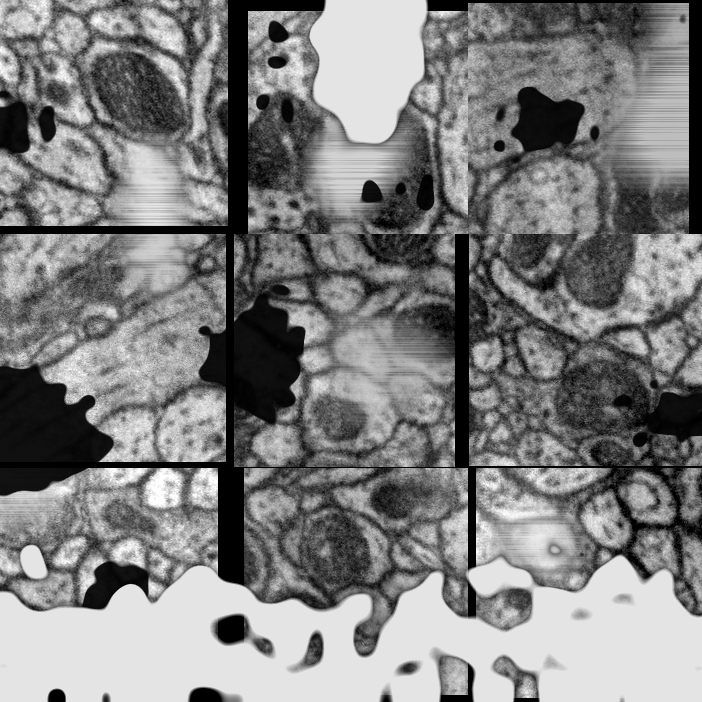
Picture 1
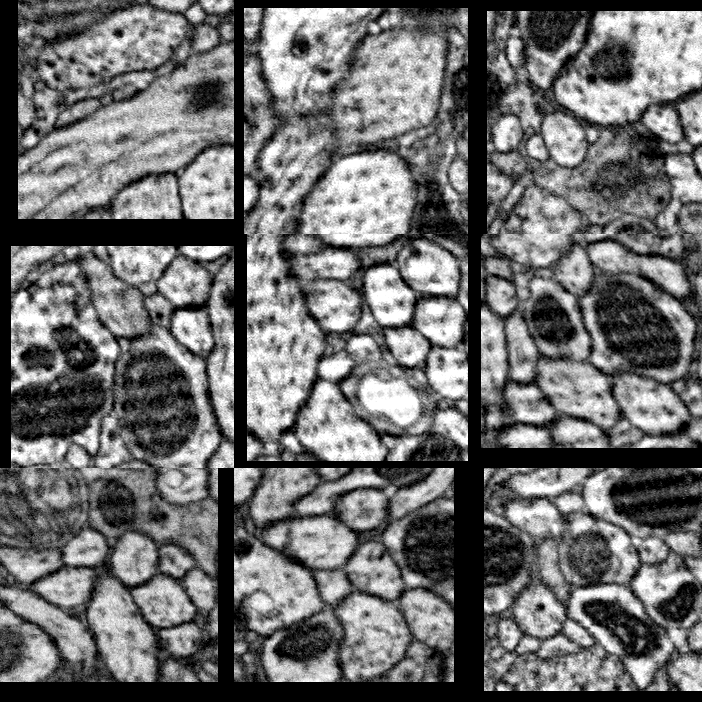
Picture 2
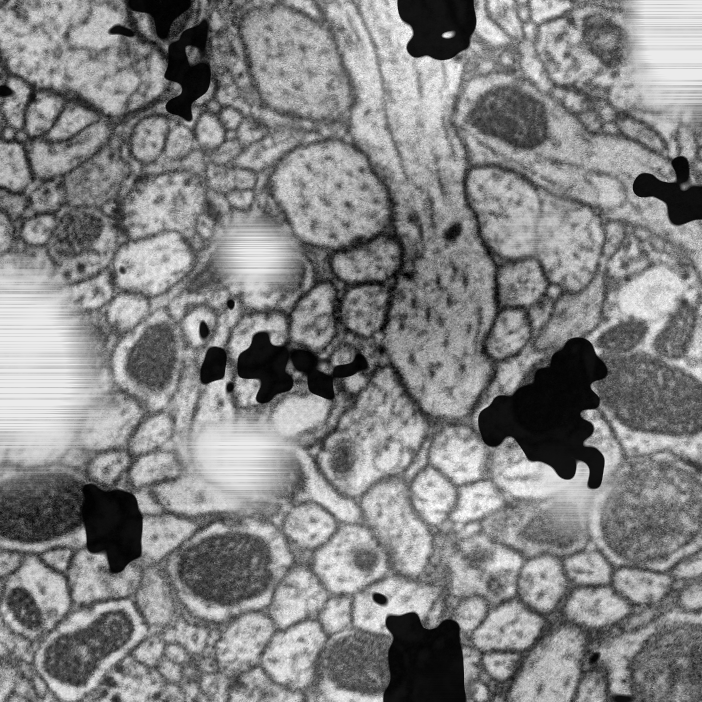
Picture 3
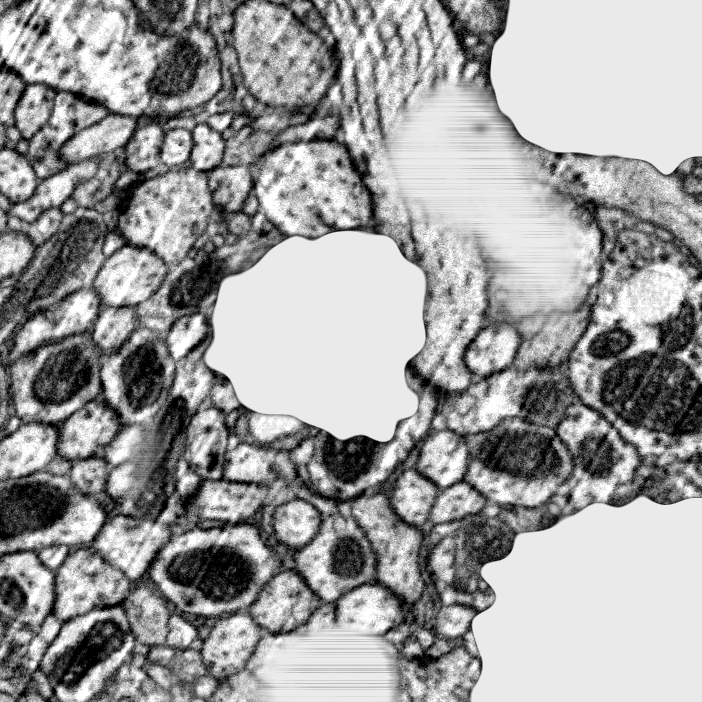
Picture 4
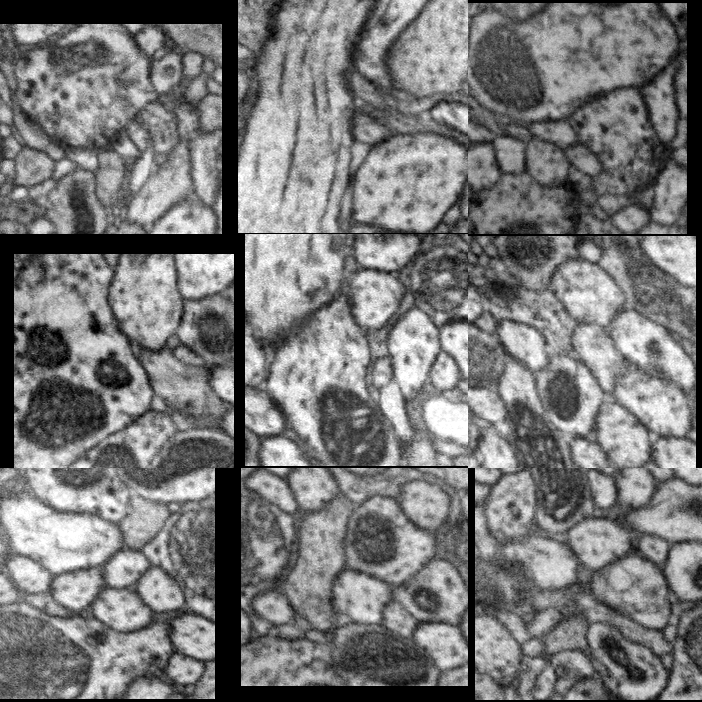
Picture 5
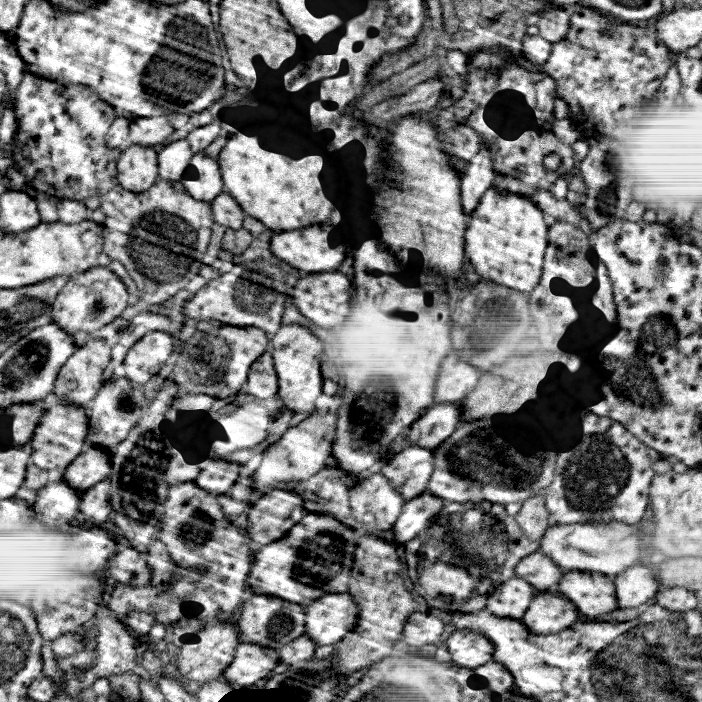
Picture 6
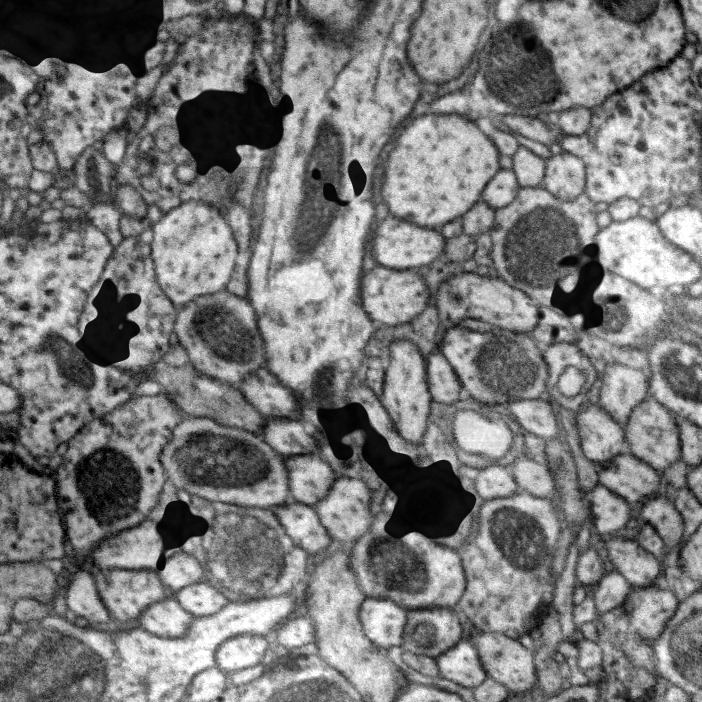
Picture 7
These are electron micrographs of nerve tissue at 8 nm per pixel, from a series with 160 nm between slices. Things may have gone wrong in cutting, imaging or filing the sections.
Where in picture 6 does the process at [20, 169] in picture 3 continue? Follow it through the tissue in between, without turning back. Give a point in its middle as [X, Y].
[18, 211]

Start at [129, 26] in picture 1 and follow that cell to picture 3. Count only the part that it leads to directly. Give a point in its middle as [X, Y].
[95, 293]

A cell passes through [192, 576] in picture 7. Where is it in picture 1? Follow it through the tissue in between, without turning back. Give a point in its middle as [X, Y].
[70, 554]

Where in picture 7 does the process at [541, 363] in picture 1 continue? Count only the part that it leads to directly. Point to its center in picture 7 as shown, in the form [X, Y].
[564, 176]

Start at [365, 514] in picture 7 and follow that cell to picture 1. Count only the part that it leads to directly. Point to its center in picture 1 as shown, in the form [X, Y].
[212, 486]

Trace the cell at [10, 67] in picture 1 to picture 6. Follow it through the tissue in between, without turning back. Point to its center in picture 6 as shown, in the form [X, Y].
[143, 360]

